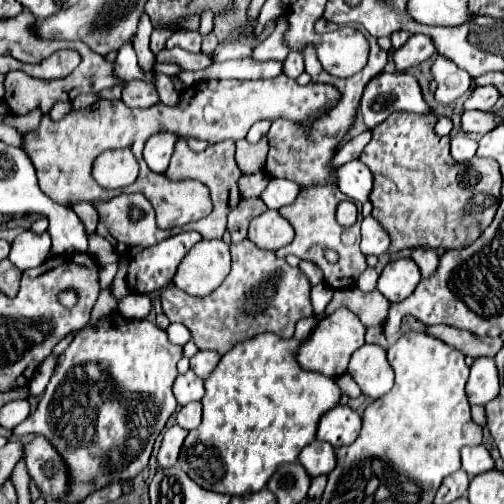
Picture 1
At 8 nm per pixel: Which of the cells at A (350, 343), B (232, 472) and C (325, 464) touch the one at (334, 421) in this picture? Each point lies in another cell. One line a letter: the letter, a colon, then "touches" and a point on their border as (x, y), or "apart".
A: apart
B: touches (320, 417)
C: touches (326, 441)

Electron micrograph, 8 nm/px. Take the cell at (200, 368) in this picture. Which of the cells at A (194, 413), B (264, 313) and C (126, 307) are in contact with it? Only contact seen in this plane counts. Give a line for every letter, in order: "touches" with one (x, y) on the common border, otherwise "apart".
A: apart
B: touches (213, 351)
C: apart

